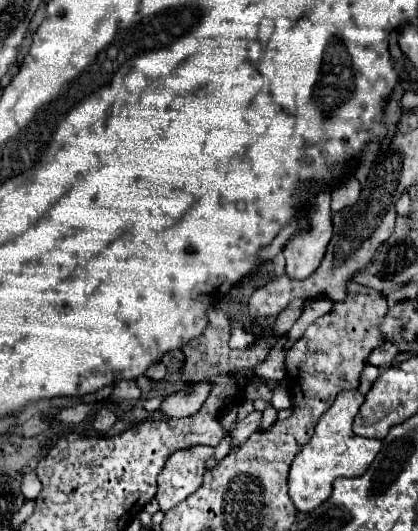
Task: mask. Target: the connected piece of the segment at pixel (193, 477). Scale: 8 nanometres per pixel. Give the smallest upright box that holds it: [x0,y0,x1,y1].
[155,401,253,513]

